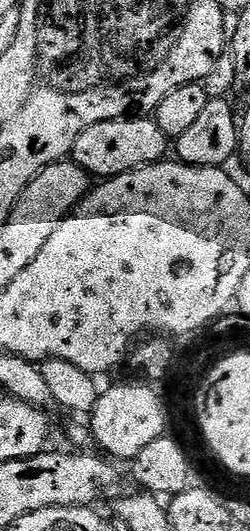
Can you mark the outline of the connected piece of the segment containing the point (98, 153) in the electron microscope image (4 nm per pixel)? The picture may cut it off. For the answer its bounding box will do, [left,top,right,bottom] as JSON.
[69,115,169,179]

